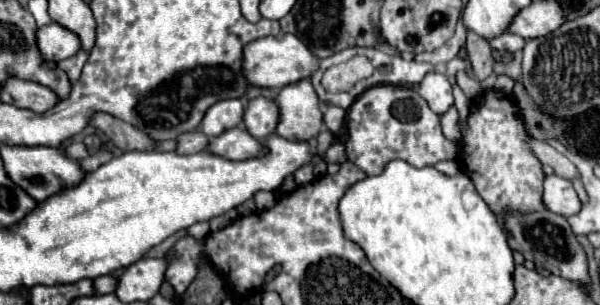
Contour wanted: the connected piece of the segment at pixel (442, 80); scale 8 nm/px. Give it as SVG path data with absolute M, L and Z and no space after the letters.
M427 73L423 81L419 83L419 95L429 103L429 107L437 113L443 115L451 105L453 105L453 95L451 95L451 83L447 75L443 73Z

